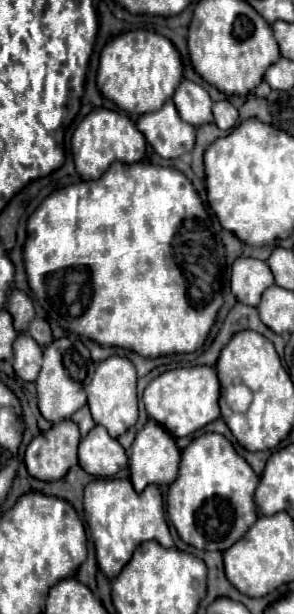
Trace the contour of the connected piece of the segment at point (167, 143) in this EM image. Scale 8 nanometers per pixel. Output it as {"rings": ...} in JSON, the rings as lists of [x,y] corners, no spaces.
{"rings":[[[171,100],[161,110],[139,116],[137,128],[161,158],[179,158],[195,146],[195,126],[181,120]]]}

